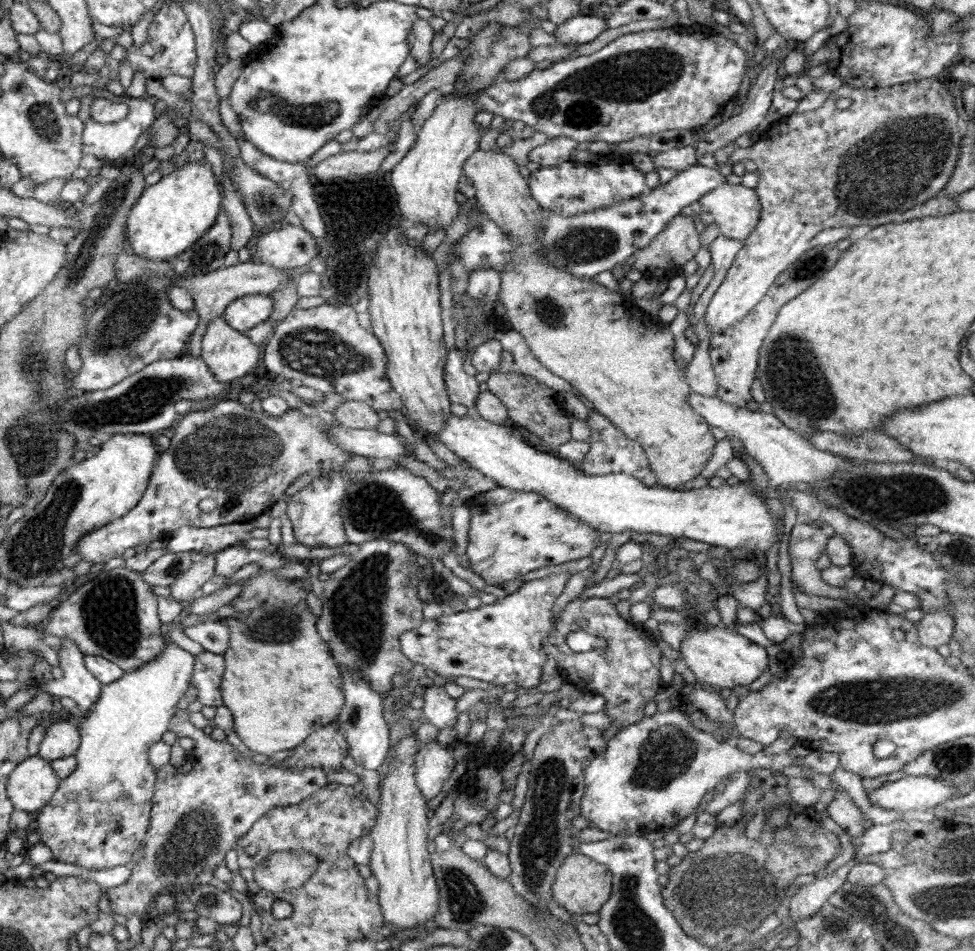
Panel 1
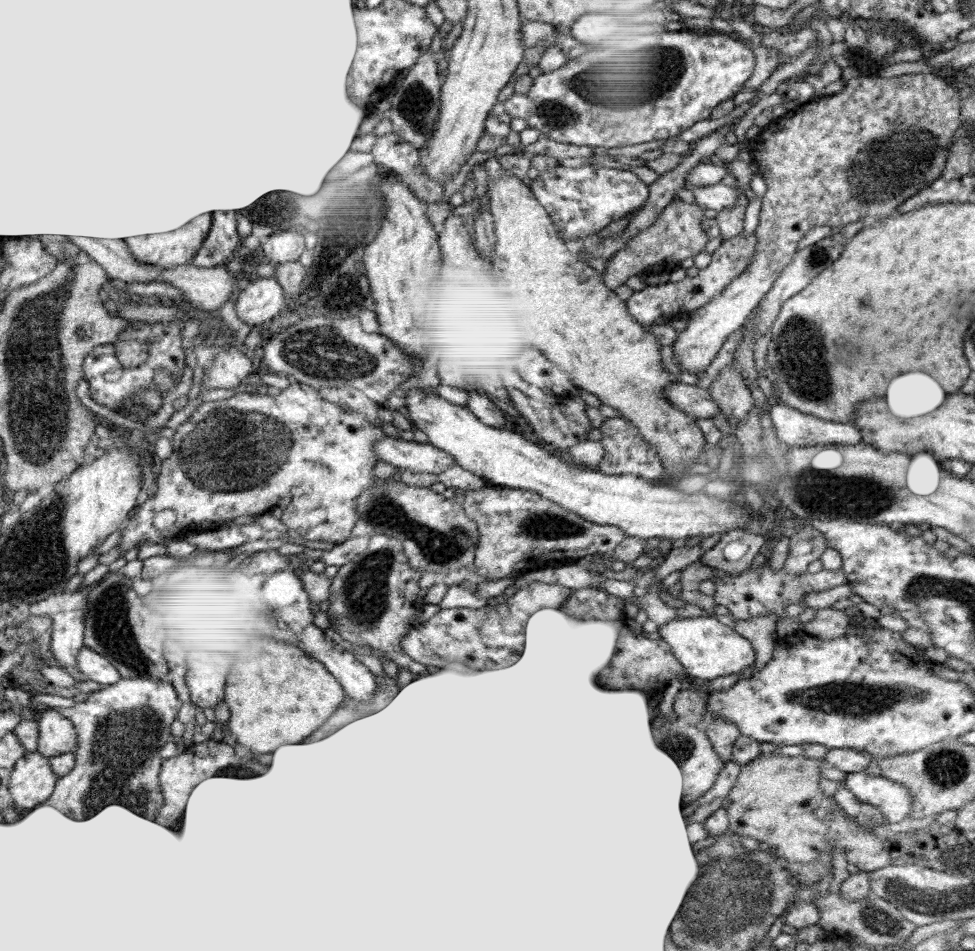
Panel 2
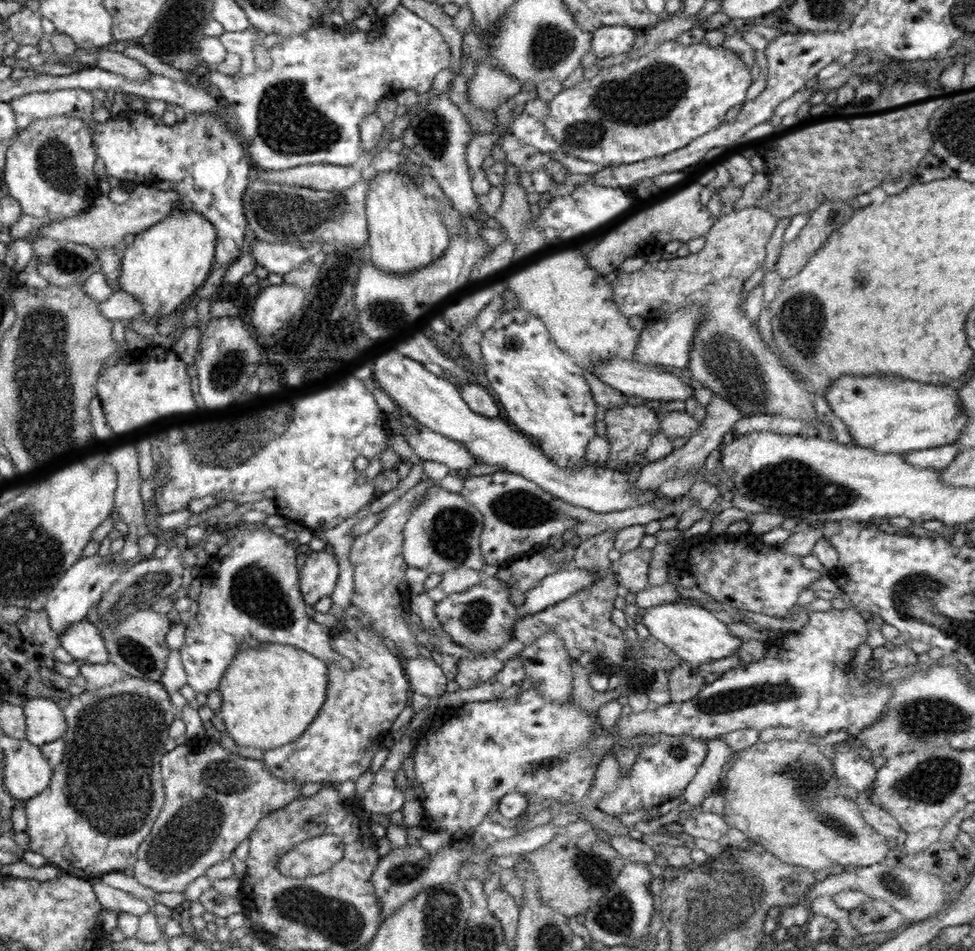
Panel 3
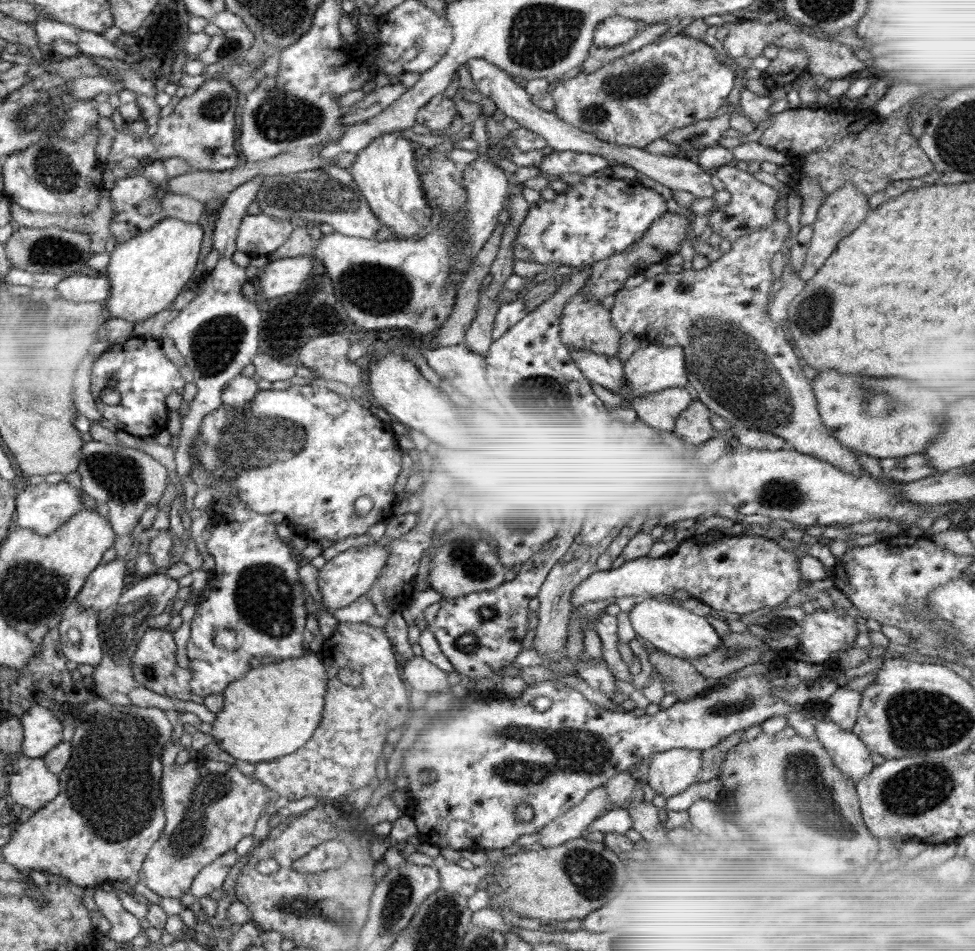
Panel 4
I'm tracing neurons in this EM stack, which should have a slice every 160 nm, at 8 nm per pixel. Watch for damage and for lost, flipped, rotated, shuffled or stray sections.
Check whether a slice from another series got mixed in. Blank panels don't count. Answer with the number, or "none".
none

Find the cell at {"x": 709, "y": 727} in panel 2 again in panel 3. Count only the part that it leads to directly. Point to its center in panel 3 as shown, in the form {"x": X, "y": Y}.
{"x": 718, "y": 753}

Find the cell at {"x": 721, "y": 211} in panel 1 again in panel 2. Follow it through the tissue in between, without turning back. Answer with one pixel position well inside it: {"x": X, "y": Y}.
{"x": 719, "y": 198}

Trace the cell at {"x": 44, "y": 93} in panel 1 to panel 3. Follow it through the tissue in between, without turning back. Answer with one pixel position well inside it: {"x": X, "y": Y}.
{"x": 50, "y": 170}

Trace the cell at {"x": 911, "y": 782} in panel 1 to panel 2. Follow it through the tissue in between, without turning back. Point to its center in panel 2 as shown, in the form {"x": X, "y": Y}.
{"x": 894, "y": 799}

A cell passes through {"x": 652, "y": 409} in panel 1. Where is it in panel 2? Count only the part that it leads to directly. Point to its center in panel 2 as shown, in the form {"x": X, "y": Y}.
{"x": 560, "y": 304}

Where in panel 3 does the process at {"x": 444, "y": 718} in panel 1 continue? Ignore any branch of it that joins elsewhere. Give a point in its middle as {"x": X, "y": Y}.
{"x": 427, "y": 677}

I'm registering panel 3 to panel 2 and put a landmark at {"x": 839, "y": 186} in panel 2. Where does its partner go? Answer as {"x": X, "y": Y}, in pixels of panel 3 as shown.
{"x": 834, "y": 173}

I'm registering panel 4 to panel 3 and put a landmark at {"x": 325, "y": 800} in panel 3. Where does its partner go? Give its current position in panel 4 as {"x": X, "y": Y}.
{"x": 327, "y": 804}

